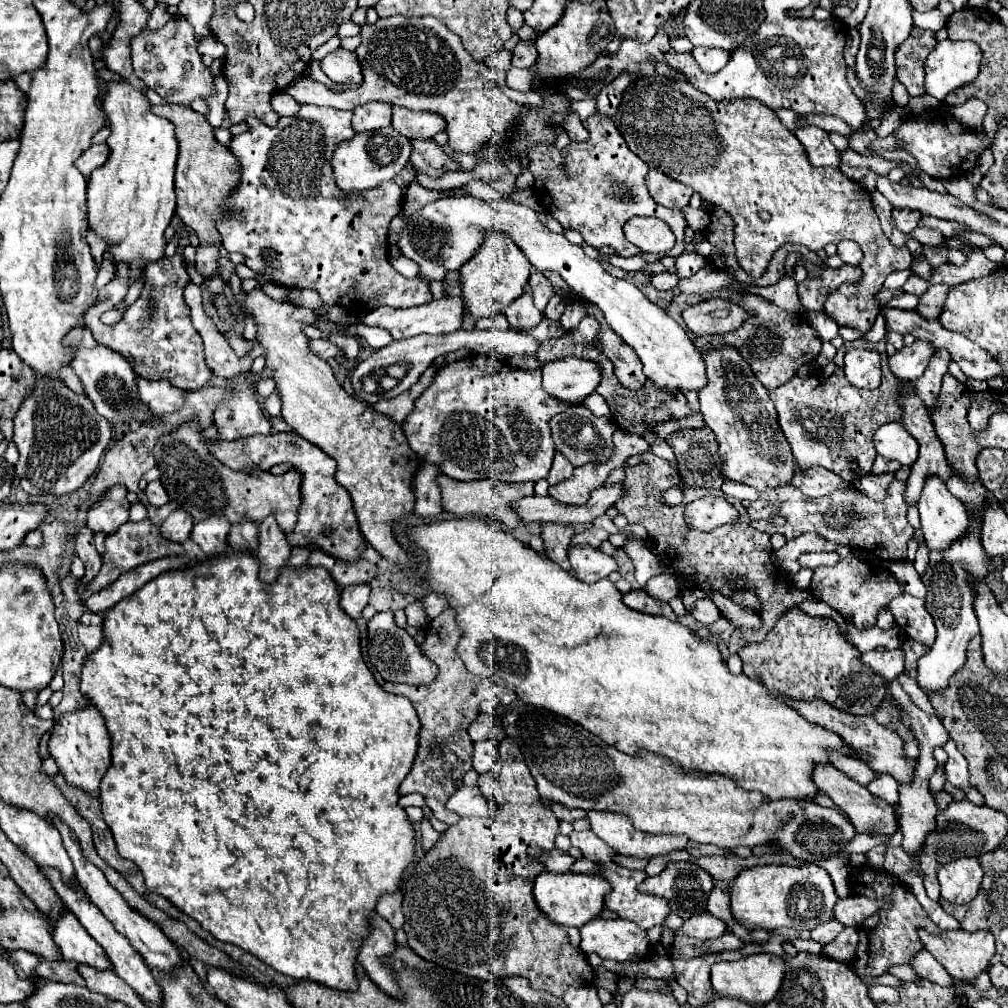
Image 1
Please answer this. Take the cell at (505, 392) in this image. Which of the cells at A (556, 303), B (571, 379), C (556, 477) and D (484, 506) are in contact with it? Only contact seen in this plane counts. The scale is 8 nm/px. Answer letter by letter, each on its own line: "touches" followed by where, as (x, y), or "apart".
A: apart
B: touches (548, 392)
C: touches (551, 464)
D: touches (485, 478)

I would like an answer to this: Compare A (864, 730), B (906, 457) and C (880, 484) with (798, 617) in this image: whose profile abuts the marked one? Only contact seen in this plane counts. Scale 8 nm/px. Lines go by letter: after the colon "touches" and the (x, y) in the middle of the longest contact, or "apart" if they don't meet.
A: touches (829, 703)
B: apart
C: apart

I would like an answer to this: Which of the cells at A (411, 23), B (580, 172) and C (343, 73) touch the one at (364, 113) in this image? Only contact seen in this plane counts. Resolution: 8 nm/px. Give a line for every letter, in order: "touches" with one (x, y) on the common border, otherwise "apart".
A: touches (373, 100)
B: apart
C: apart

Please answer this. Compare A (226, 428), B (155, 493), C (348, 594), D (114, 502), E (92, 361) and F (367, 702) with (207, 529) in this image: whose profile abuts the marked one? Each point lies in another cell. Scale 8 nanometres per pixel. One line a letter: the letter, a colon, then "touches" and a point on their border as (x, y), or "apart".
A: apart
B: apart
C: apart
D: apart
E: apart
F: touches (217, 554)

